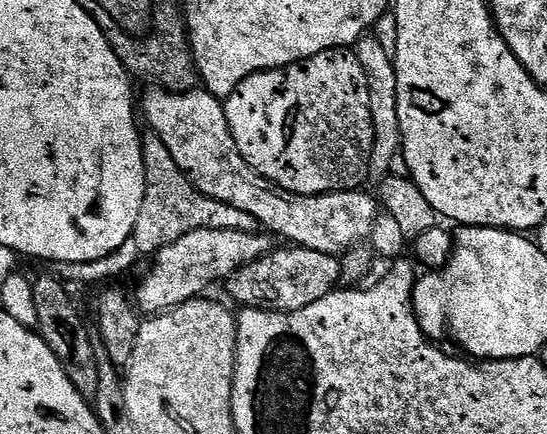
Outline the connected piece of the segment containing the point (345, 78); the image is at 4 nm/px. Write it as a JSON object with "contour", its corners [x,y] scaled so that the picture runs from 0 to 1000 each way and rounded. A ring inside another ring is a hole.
{"contour":[[[647,115],[580,122],[532,154],[470,168],[413,228],[411,244],[437,350],[466,392],[536,449],[654,440],[665,429],[671,401],[680,401],[686,290],[678,258],[678,207],[667,159]]]}

